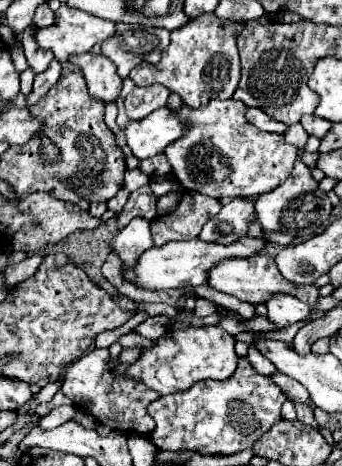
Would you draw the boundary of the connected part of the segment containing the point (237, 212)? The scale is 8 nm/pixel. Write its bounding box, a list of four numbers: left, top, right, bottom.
[199,197,257,245]

